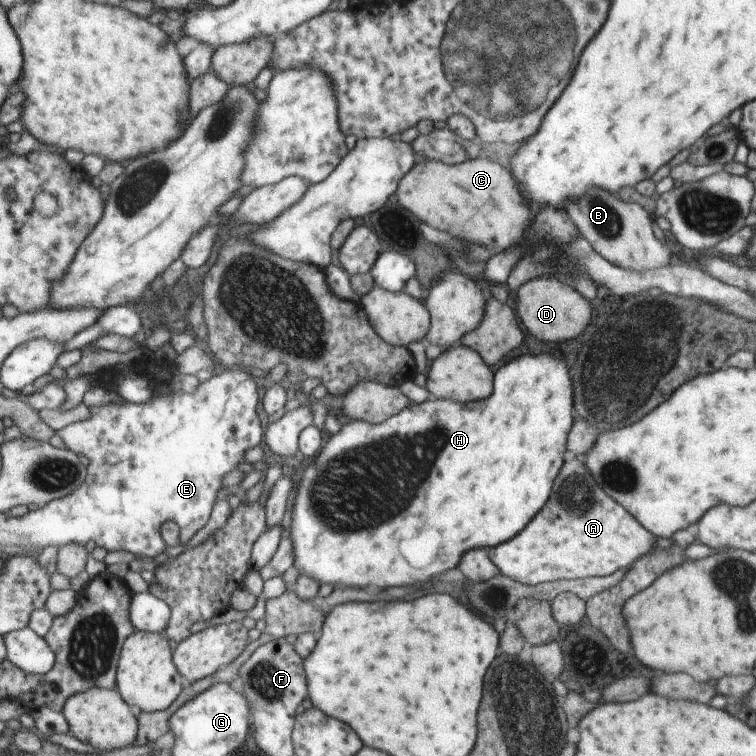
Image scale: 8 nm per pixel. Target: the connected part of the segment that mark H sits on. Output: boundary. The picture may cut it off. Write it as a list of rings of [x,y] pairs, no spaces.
[[[540,354],[540,356],[522,356],[522,358],[516,358],[512,360],[510,364],[504,364],[496,376],[493,378],[494,392],[490,398],[486,400],[480,400],[480,402],[460,403],[458,401],[451,401],[450,399],[434,399],[430,398],[423,403],[412,403],[406,407],[402,412],[396,413],[394,416],[387,418],[384,422],[378,424],[372,424],[368,421],[352,419],[347,424],[341,426],[340,430],[333,434],[326,440],[326,444],[319,450],[319,453],[315,456],[315,459],[304,470],[299,485],[297,486],[294,503],[292,506],[291,514],[291,529],[287,529],[289,532],[288,538],[293,544],[294,558],[293,565],[298,569],[298,574],[310,577],[317,582],[320,587],[322,584],[332,584],[334,589],[342,588],[368,588],[368,586],[374,586],[374,588],[380,588],[380,590],[386,590],[386,588],[394,588],[394,586],[412,586],[412,584],[424,584],[428,582],[430,578],[458,566],[458,558],[462,558],[462,554],[466,550],[472,550],[474,546],[476,548],[492,548],[496,544],[502,544],[506,540],[510,540],[514,534],[518,534],[520,530],[524,530],[524,526],[536,516],[536,512],[540,512],[540,508],[546,504],[548,496],[550,496],[550,490],[552,490],[552,484],[554,484],[554,478],[558,476],[560,468],[562,468],[562,454],[564,454],[564,448],[566,448],[566,436],[568,436],[568,430],[572,426],[572,384],[570,384],[570,376],[568,376],[568,370],[566,370],[566,364],[560,360],[554,360],[552,356],[548,354]]]

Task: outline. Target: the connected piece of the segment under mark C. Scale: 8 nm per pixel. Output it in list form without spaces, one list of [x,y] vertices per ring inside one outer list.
[[[476,156],[457,165],[440,161],[413,165],[412,170],[401,178],[395,194],[399,209],[408,210],[415,220],[448,232],[466,243],[482,245],[494,256],[496,252],[520,244],[534,220],[516,182],[514,175],[500,164]]]

